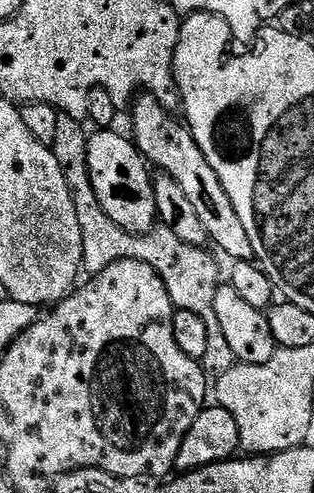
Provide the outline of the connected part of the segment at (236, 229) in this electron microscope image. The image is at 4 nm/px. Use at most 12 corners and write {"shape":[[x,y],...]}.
{"shape":[[133,100],[134,146],[184,189],[230,261],[252,241],[216,169],[181,118]]}

